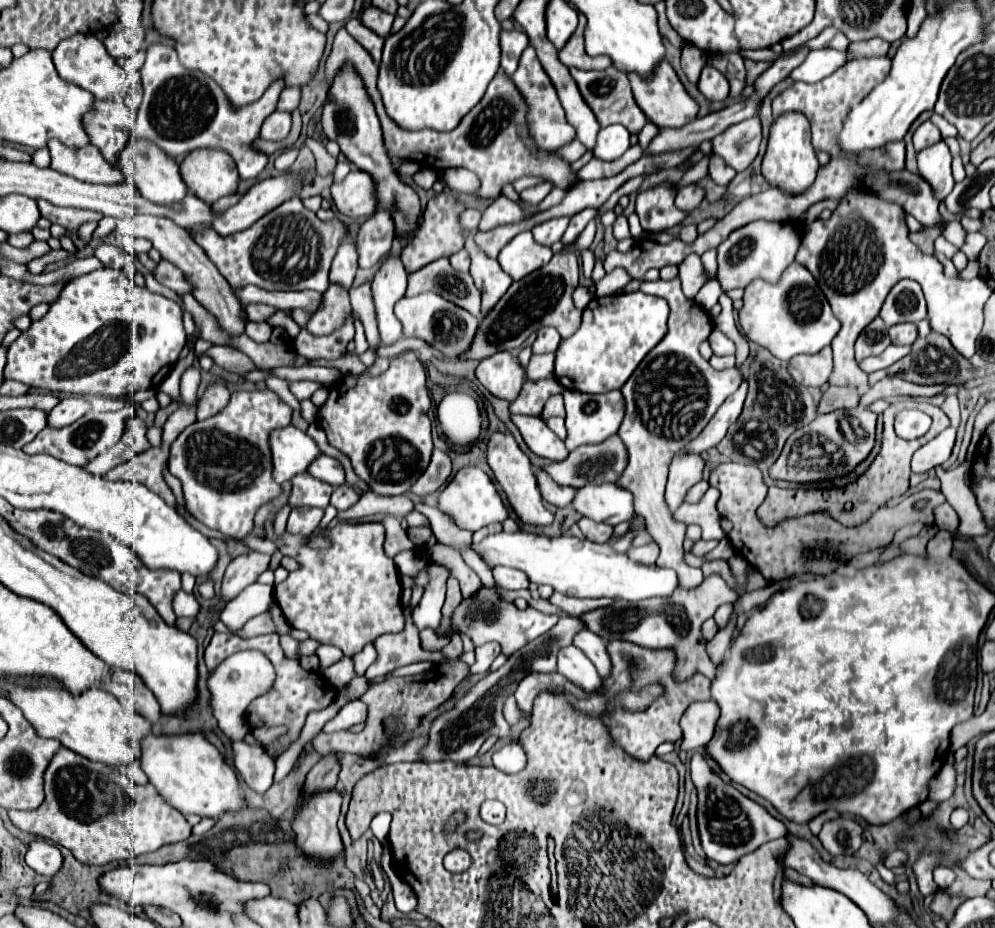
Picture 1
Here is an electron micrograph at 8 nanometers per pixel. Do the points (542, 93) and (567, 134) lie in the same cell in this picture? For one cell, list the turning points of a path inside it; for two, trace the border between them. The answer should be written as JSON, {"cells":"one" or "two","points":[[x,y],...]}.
{"cells":"one","points":[[545,120]]}

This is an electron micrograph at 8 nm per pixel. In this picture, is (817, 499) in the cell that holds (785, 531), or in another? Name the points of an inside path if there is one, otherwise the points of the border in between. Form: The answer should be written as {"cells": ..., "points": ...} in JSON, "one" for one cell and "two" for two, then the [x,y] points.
{"cells":"two","points":[[760,520],[768,526],[773,526],[779,524],[787,517],[803,516],[805,513],[819,511],[829,512],[830,516],[836,520]]}

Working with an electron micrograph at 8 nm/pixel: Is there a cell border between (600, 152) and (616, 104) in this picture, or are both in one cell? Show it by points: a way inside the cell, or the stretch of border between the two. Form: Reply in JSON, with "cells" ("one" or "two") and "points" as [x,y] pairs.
{"cells":"two","points":[[601,127],[611,126],[614,124],[621,124],[622,126],[625,126],[628,129],[628,132],[630,132],[631,135]]}

